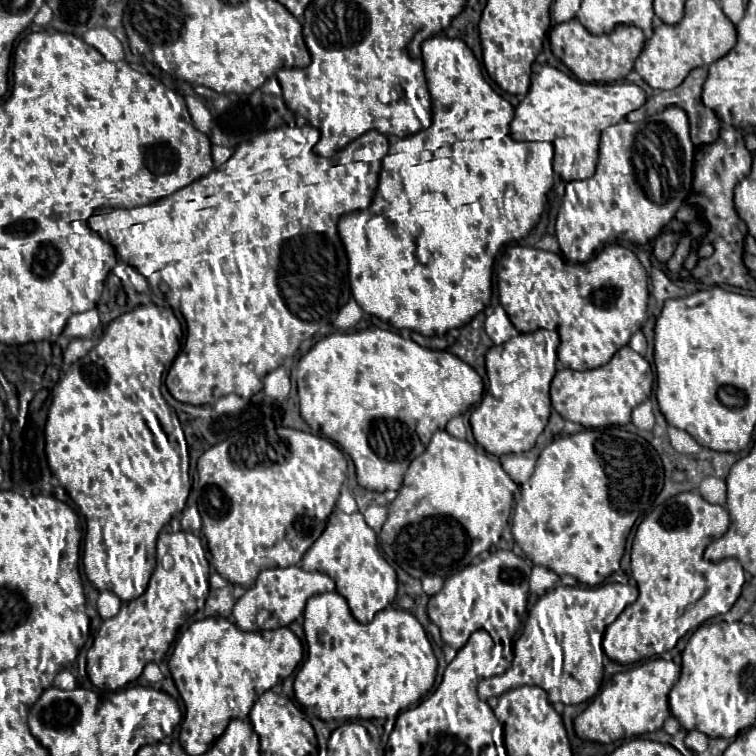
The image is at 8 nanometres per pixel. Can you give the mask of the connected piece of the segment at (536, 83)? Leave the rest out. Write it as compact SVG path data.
M533 65L527 97L515 107L510 134L515 141L553 143L553 169L565 181L589 179L595 173L603 129L645 105L645 91L633 83L581 83L551 65Z

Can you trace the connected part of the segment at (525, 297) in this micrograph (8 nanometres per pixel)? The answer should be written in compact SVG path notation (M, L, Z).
M511 245L501 253L495 271L497 271L499 301L505 313L509 315L511 323L515 325L515 329L521 333L533 333L537 329L555 329L560 337L558 359L567 369L585 371L605 365L617 349L629 343L631 335L639 331L641 325L648 319L647 273L637 261L637 257L621 245L605 245L595 259L583 265L565 263L559 255L535 247Z

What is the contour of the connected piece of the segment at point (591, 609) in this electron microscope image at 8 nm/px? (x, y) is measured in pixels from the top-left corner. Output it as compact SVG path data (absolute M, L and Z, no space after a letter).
M605 583L596 587L561 585L551 589L528 611L523 633L515 647L514 641L507 645L505 639L499 637L499 641L493 641L493 653L479 658L479 698L487 700L489 697L499 697L505 691L521 685L545 689L552 704L577 705L595 697L603 681L603 631L635 599L637 587L621 583Z

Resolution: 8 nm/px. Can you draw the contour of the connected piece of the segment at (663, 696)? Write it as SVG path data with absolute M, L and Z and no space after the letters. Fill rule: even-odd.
M649 659L633 669L615 673L611 681L599 691L599 695L589 703L589 707L575 719L577 737L597 743L613 743L661 729L663 721L671 715L667 697L677 679L679 667L665 659Z

